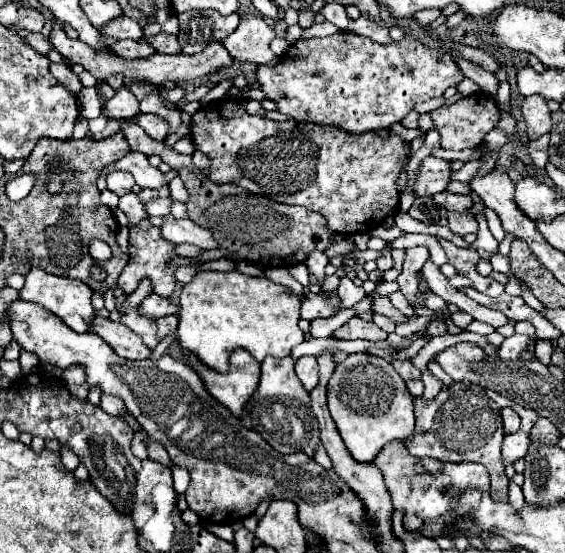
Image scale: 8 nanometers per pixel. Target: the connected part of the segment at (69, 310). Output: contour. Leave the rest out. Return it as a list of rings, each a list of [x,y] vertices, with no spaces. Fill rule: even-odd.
[[[41,268],[29,270],[27,276],[25,276],[25,286],[19,290],[21,300],[43,306],[45,310],[59,316],[75,332],[87,332],[89,330],[89,320],[95,316],[95,310],[91,306],[91,296],[93,296],[93,292],[85,282],[53,276],[53,274],[47,274],[45,270],[41,270]]]

